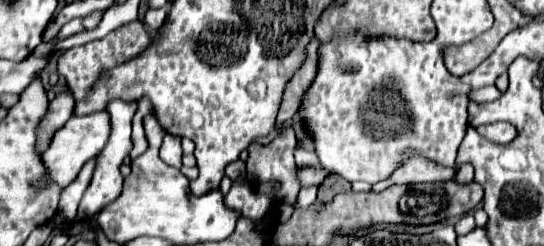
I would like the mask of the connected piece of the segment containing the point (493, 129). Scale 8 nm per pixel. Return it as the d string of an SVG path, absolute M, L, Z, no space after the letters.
M510 123L480 125L476 131L478 131L482 137L486 137L486 139L490 139L490 141L496 141L496 143L502 143L502 145L510 143L510 141L518 135L516 127L514 127L514 125L510 125Z

